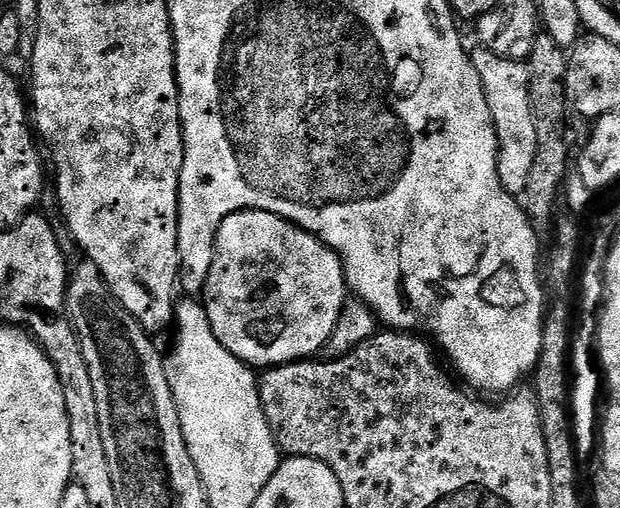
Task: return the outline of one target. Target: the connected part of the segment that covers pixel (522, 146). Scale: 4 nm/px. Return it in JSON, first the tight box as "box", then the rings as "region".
{"box":[471,46,536,196],"region":[[[478,46],[471,52],[471,62],[481,75],[486,102],[494,120],[498,135],[498,175],[508,194],[520,196],[527,185],[528,172],[536,159],[536,132],[533,128],[531,101],[528,99],[530,70],[520,60],[499,57],[497,54]]]}

